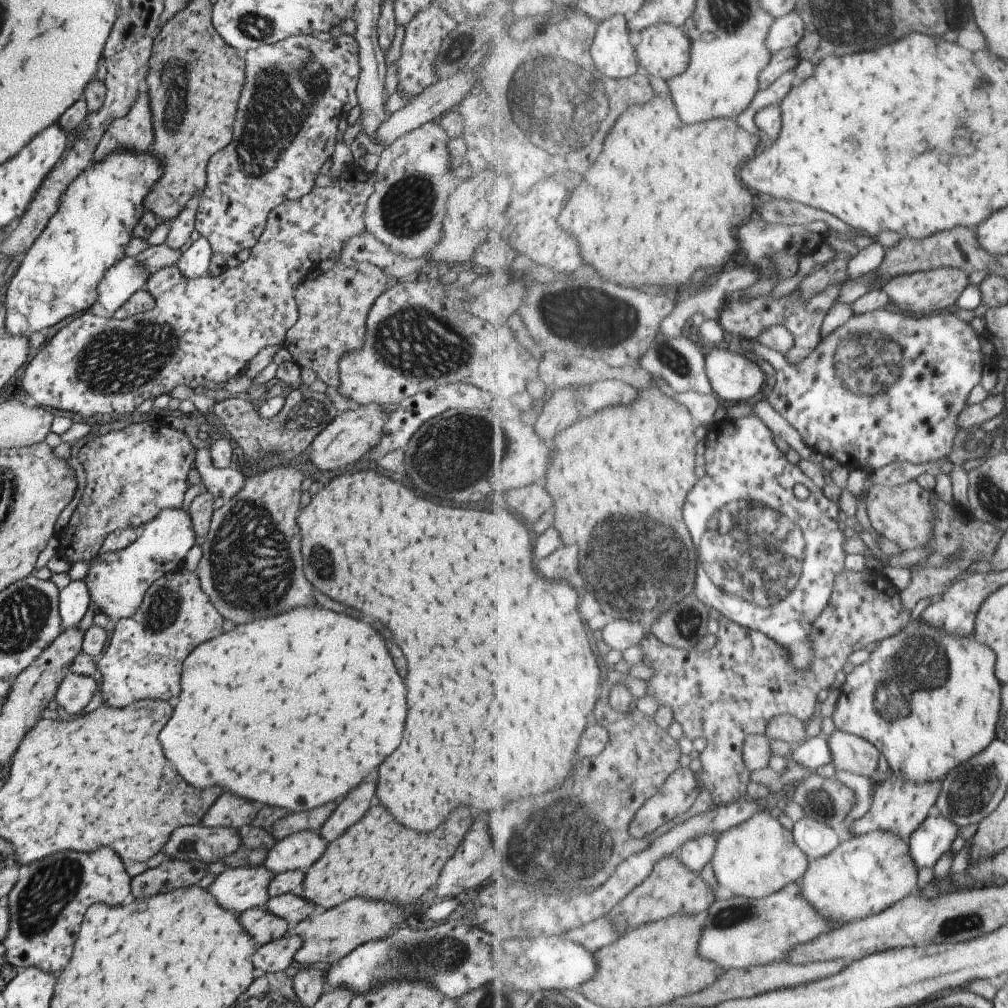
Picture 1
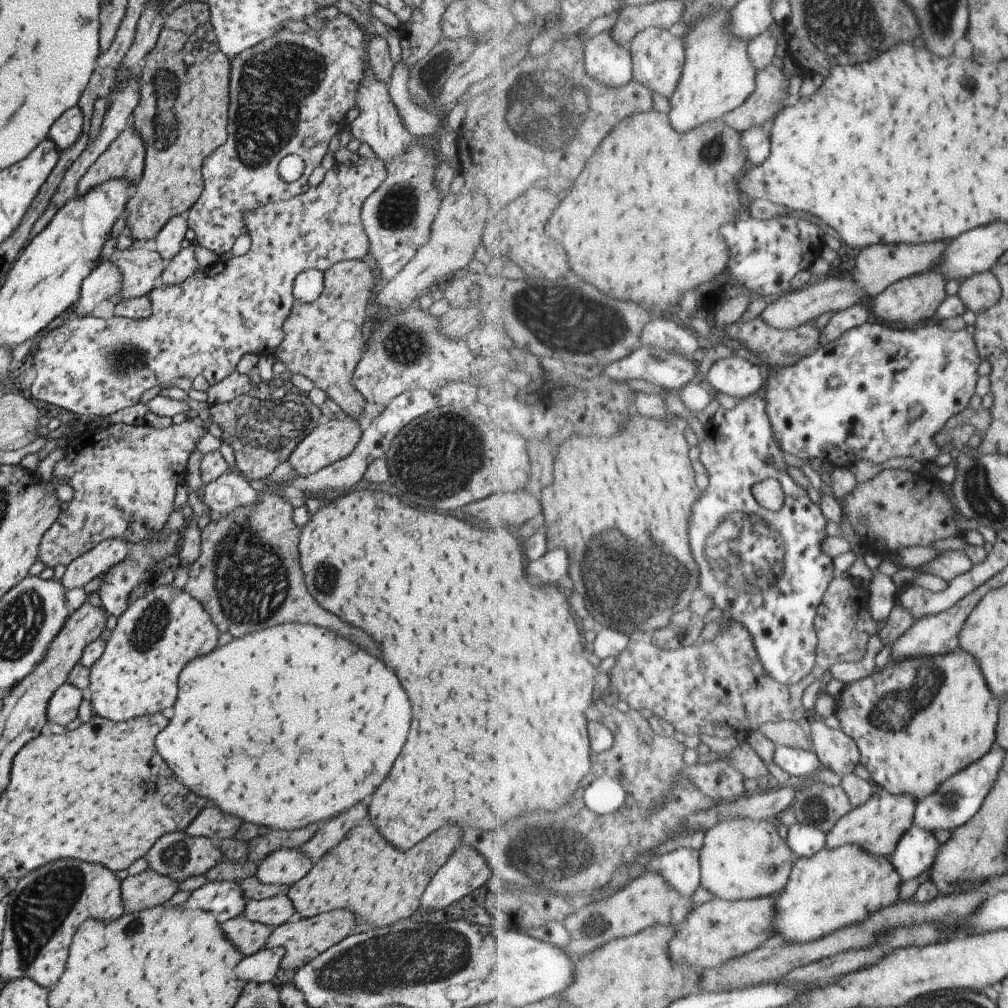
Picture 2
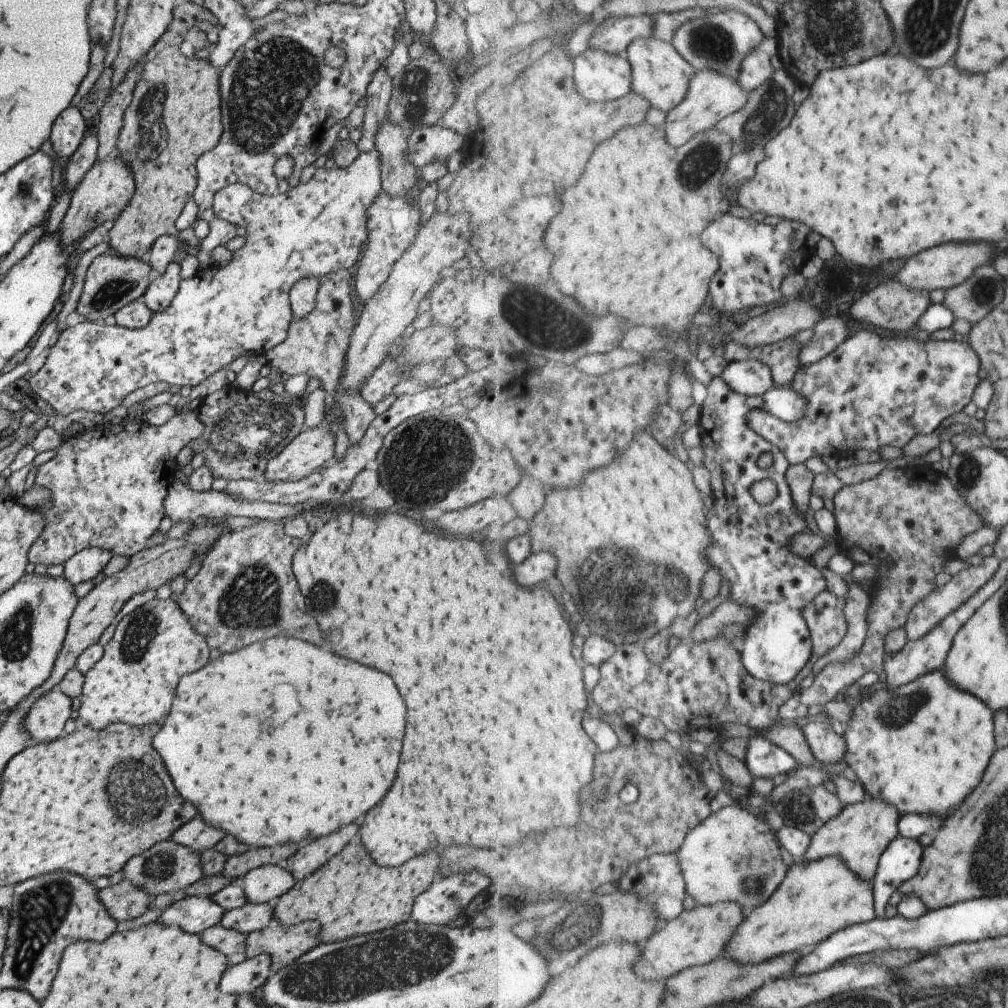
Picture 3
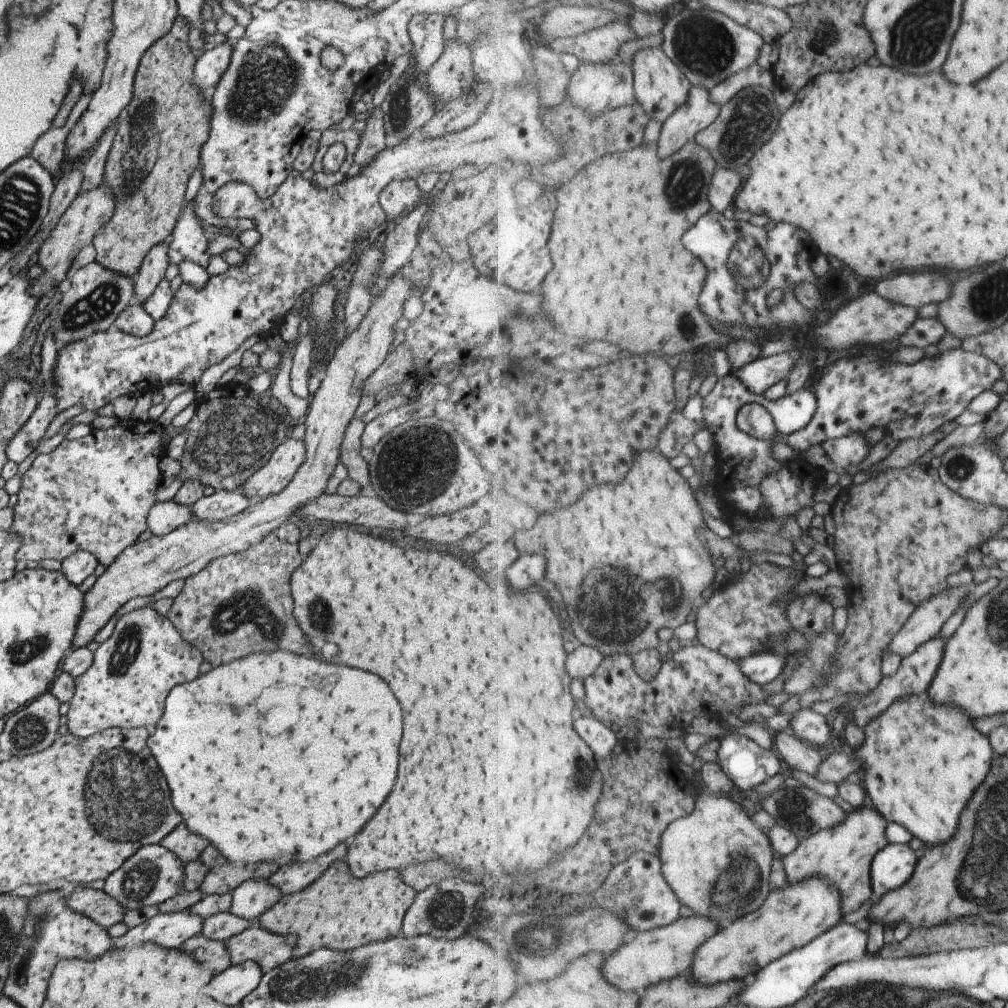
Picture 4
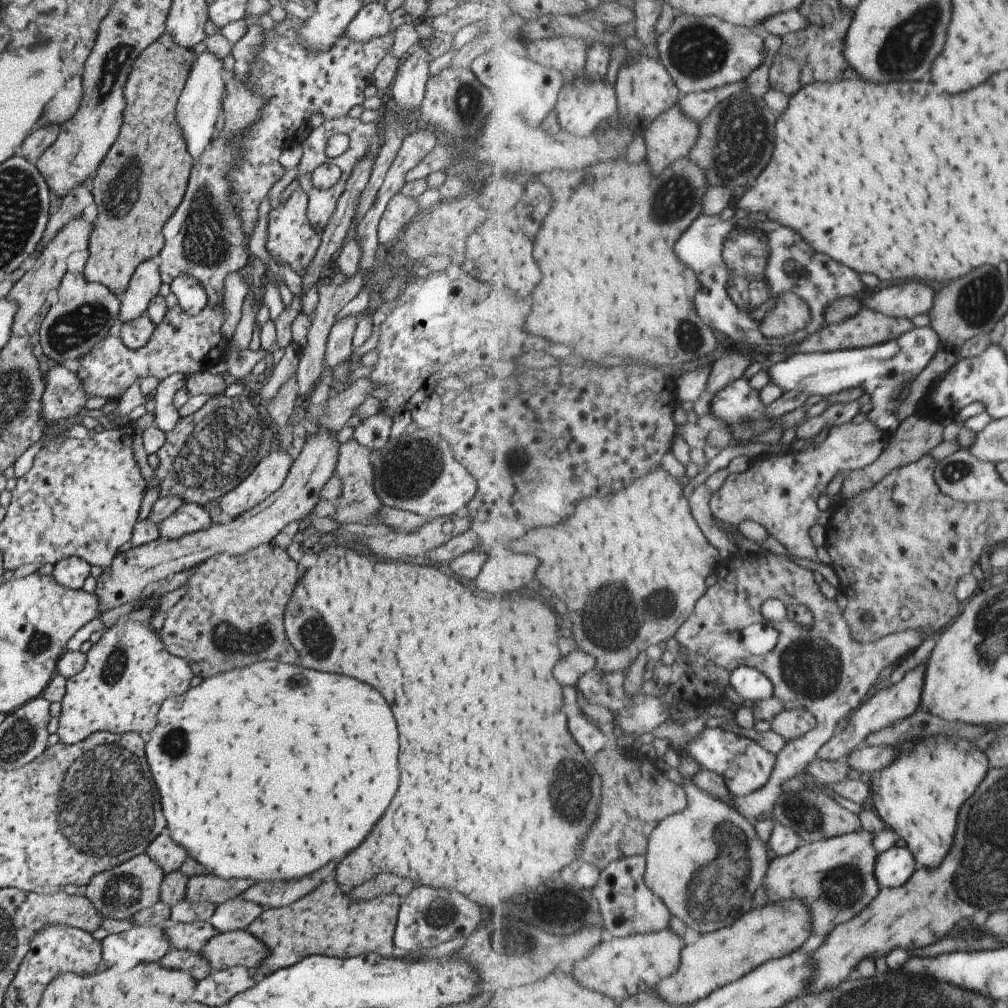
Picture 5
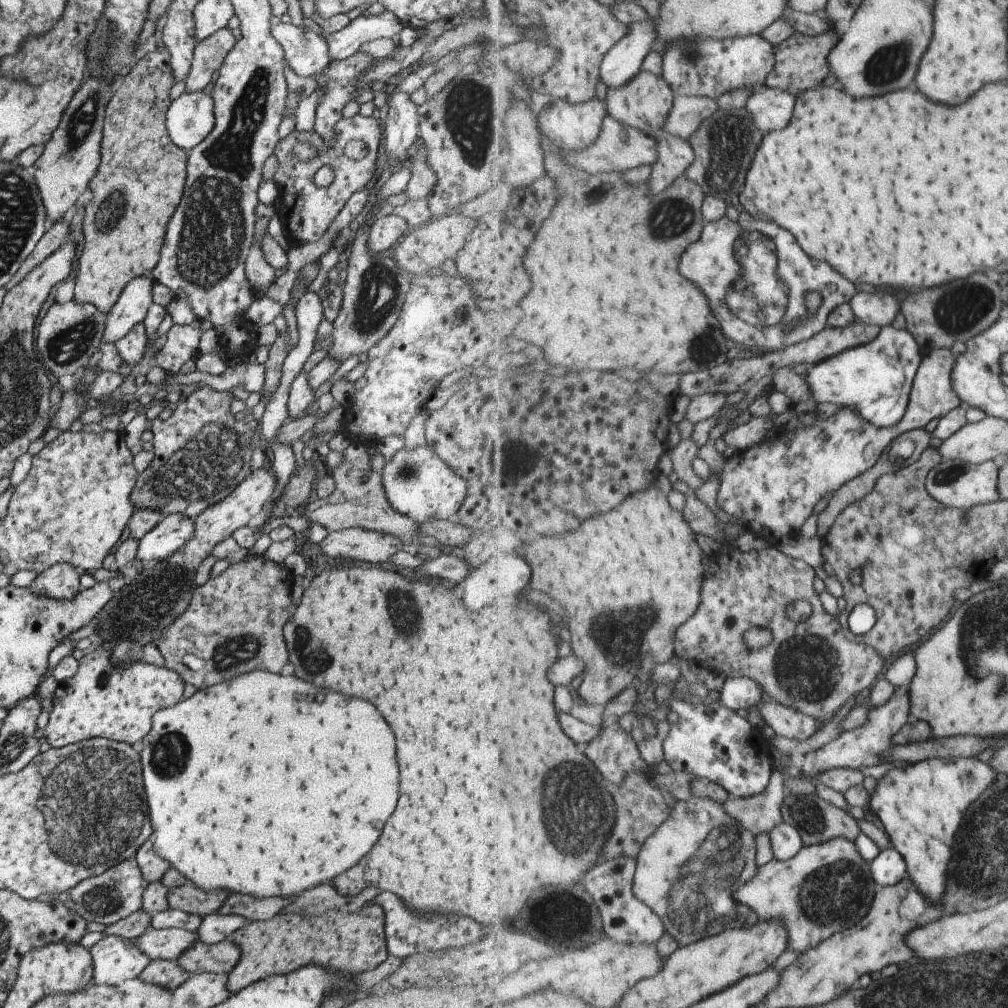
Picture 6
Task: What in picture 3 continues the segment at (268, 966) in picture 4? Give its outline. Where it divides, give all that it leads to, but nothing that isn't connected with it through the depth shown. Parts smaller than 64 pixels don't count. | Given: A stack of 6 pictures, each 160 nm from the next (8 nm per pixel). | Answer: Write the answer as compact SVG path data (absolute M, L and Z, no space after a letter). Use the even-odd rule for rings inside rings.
M273 919L262 930L245 936L245 958L267 954L269 971L273 973L320 944L317 920L281 926Z

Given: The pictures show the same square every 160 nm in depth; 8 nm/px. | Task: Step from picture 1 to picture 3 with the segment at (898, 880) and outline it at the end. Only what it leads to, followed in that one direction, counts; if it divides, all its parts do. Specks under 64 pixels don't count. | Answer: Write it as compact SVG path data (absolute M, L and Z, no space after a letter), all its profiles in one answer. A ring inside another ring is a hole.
M829 856L794 863L772 900L745 916L733 940L727 944L724 957L741 964L761 964L785 954L811 949L843 928L871 922L879 916L875 908L873 881L867 882L851 872L843 858Z

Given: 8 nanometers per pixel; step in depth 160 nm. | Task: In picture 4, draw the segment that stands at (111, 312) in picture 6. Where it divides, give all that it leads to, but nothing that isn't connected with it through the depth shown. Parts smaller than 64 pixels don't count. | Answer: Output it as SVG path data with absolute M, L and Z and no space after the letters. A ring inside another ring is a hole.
M163 241L151 247L140 262L134 276L133 301L139 305L155 290L168 264L168 242Z

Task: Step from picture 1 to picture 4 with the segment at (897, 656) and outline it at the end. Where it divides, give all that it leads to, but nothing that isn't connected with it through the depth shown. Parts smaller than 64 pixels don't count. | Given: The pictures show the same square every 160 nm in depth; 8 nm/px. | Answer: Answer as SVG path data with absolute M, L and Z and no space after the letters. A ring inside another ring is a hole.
M925 691L923 695L907 695L897 699L887 711L882 712L879 716L876 716L875 719L870 720L863 729L865 732L865 740L862 742L861 748L853 750L853 752L857 754L864 763L864 786L873 806L875 806L890 823L895 821L899 824L904 824L917 838L921 838L927 846L941 844L941 842L949 840L949 838L957 832L959 818L961 818L963 810L967 808L971 796L973 796L975 790L985 782L985 778L988 778L989 771L992 770L992 763L995 761L995 752L990 735L981 734L981 732L973 726L973 719L967 714L964 708L957 705L939 704L929 696L928 691Z

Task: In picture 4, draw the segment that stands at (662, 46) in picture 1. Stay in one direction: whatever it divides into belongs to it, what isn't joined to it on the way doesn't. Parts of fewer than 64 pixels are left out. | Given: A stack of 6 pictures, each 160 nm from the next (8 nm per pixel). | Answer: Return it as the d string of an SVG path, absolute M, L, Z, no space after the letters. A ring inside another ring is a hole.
M661 45L647 47L635 53L632 67L636 100L654 120L664 123L678 108L688 103L693 84L684 69L664 51Z

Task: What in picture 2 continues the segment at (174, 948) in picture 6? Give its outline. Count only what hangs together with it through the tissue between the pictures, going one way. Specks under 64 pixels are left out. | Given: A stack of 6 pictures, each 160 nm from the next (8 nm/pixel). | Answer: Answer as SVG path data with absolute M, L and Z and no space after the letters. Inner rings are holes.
M285 894L281 896L273 896L257 901L247 901L243 912L243 918L247 918L249 922L259 922L265 926L271 926L274 929L286 921L294 918L294 910L289 902L289 898Z

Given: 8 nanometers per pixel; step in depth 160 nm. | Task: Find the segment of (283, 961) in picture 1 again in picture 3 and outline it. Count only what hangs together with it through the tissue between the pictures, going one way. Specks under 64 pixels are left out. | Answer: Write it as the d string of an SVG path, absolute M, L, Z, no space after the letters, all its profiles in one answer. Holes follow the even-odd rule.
M257 955L228 967L221 976L219 988L221 992L233 994L234 997L251 994L265 983L270 974L269 956Z

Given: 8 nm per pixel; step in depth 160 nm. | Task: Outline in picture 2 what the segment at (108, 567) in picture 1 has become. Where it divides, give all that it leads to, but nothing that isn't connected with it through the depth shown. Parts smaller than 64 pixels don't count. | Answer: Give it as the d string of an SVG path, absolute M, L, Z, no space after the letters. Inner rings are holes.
M174 531L169 532L167 536L157 536L157 533L151 534L147 540L139 542L139 544L132 544L129 547L128 556L122 562L111 566L101 576L102 584L96 593L99 595L101 607L104 611L109 613L109 615L119 617L129 605L131 590L135 586L139 586L141 582L147 584L157 566L161 565L169 556L176 556L179 553L177 542L179 542L179 536L177 536L177 531Z

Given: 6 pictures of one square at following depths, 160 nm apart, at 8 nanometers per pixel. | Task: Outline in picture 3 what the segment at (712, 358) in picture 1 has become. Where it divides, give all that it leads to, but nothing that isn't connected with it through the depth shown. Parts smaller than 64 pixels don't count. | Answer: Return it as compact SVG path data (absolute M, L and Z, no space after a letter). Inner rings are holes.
M756 359L728 363L720 377L734 392L744 396L762 396L776 387L769 364Z

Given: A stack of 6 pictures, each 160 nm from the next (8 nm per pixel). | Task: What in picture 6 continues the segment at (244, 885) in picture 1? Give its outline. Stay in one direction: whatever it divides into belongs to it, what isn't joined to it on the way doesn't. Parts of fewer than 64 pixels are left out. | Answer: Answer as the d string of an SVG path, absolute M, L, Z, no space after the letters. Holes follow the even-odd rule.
M103 935L88 948L92 958L91 982L98 985L117 985L131 980L150 962L150 958L133 944L120 936Z

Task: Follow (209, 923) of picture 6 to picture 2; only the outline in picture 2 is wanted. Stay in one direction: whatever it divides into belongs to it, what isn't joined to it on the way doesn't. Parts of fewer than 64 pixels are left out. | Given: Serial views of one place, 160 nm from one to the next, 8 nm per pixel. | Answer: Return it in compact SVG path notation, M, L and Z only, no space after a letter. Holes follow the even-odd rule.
M297 846L281 847L257 863L255 880L259 884L290 886L311 870L311 860Z

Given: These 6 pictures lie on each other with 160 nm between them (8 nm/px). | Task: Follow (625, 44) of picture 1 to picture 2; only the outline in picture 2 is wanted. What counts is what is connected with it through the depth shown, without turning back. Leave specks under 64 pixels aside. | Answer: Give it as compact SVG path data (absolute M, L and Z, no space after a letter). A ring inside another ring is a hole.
M612 30L597 34L584 49L585 70L593 80L609 88L621 88L634 80L629 46L613 40Z

